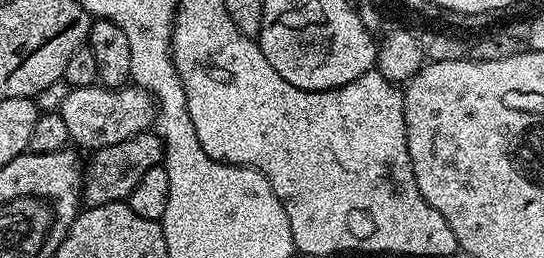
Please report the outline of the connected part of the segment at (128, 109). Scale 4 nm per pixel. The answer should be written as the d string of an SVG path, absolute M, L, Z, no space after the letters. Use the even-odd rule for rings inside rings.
M97 84L71 87L60 102L58 113L66 124L69 139L77 142L77 147L85 146L88 152L95 152L151 131L158 111L155 98L135 84L125 84L119 88Z

